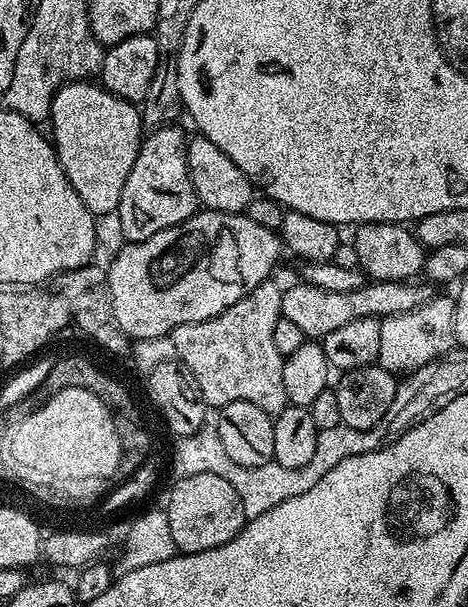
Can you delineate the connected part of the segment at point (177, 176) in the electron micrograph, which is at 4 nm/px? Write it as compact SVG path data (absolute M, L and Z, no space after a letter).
M178 125L153 128L143 138L142 148L138 151L136 165L124 181L124 193L120 193L120 205L116 220L129 242L139 243L177 223L183 223L199 210L198 194L188 173L186 144L188 135Z

